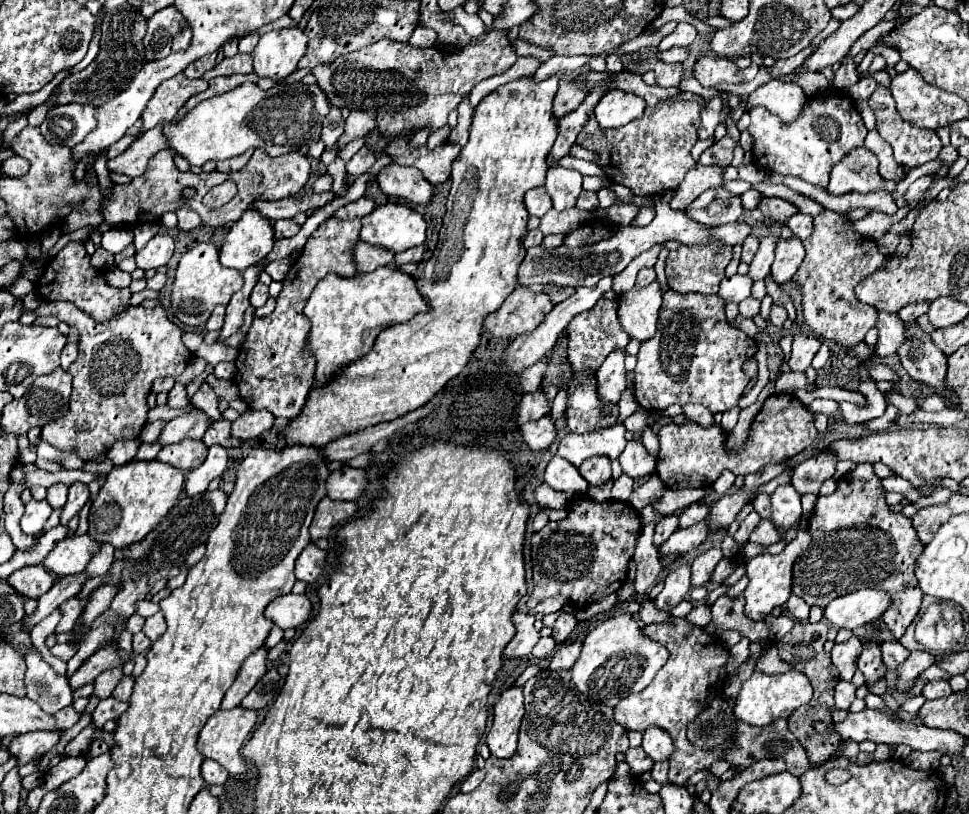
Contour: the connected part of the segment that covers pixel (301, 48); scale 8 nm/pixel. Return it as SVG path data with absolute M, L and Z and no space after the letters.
M280 29L264 33L252 51L254 73L274 81L288 77L306 53L308 37L298 29Z

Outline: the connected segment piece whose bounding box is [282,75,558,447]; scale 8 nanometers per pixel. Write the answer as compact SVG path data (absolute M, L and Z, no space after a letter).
M556 75L542 83L522 77L480 101L470 139L452 165L452 189L438 245L416 279L430 309L406 323L386 327L364 357L338 369L324 387L312 387L302 413L282 431L288 445L318 447L346 433L408 415L466 367L480 343L484 317L494 313L518 285L516 273L526 253L522 237L528 233L524 195L546 179L546 157L558 135L558 121L552 115L556 89Z

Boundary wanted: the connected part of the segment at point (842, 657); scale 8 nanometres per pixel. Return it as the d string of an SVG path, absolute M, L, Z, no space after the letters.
M852 637L846 643L836 643L834 645L832 663L836 665L836 669L838 669L838 673L844 681L852 679L860 653L862 653L862 643L858 641L858 637Z

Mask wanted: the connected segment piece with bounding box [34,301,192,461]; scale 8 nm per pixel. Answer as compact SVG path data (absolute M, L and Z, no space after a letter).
M44 301L38 309L38 315L58 315L64 323L74 325L80 331L80 353L78 359L68 367L72 375L72 395L70 409L64 417L42 427L42 439L62 451L76 451L82 461L96 461L106 455L118 439L138 439L142 427L146 425L146 415L150 411L146 399L156 377L178 377L184 373L186 365L192 359L192 353L182 343L182 331L166 317L162 305L154 309L146 307L128 307L126 313L118 313L106 323L98 323L68 301Z

